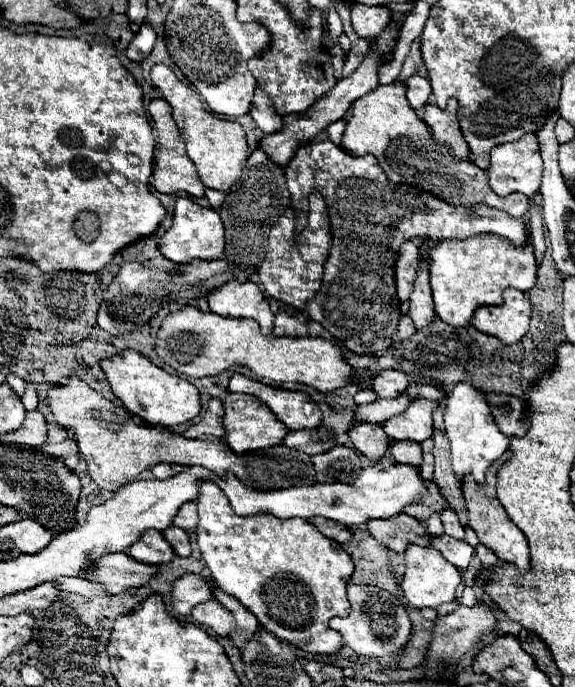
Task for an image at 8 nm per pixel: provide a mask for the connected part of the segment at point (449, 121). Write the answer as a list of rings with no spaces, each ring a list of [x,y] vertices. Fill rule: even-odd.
[[[449,99],[445,109],[437,107],[435,103],[427,103],[423,107],[423,121],[431,129],[431,135],[437,143],[451,147],[457,159],[469,159],[469,147],[457,123],[457,107],[459,105],[455,99]]]

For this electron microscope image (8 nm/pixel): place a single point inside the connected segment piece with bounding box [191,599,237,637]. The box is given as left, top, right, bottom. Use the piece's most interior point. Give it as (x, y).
(211, 613)

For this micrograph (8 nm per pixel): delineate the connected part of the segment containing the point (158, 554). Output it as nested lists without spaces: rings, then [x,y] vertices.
[[[145,531],[141,535],[139,541],[135,541],[129,549],[127,549],[129,557],[133,557],[139,563],[147,563],[147,565],[159,565],[159,563],[167,563],[175,557],[173,547],[165,541],[165,537],[159,531]]]

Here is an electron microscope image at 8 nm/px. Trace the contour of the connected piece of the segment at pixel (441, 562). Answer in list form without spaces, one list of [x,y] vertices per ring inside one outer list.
[[[411,543],[405,549],[405,577],[401,583],[401,589],[407,597],[407,601],[417,607],[433,607],[437,609],[443,603],[451,603],[455,599],[455,591],[461,583],[461,573],[455,565],[451,565],[435,547],[421,547]]]

